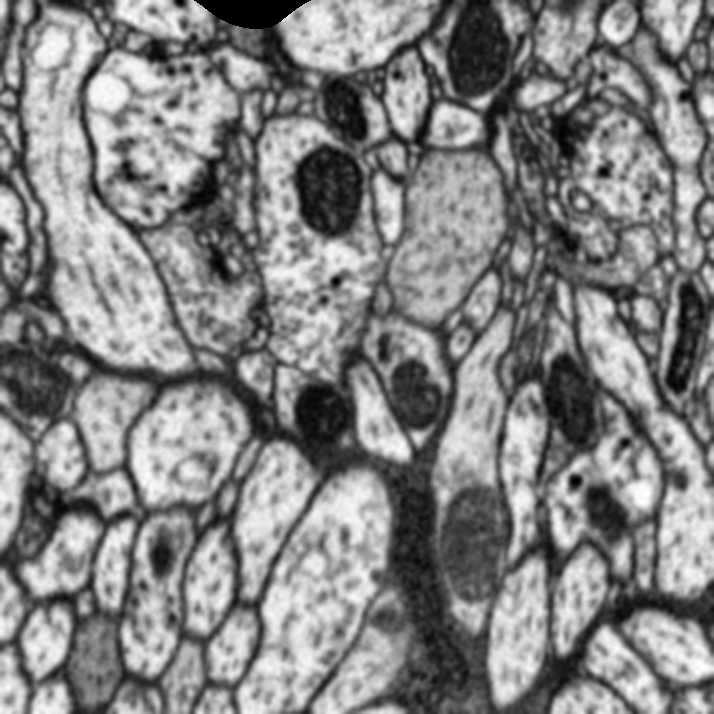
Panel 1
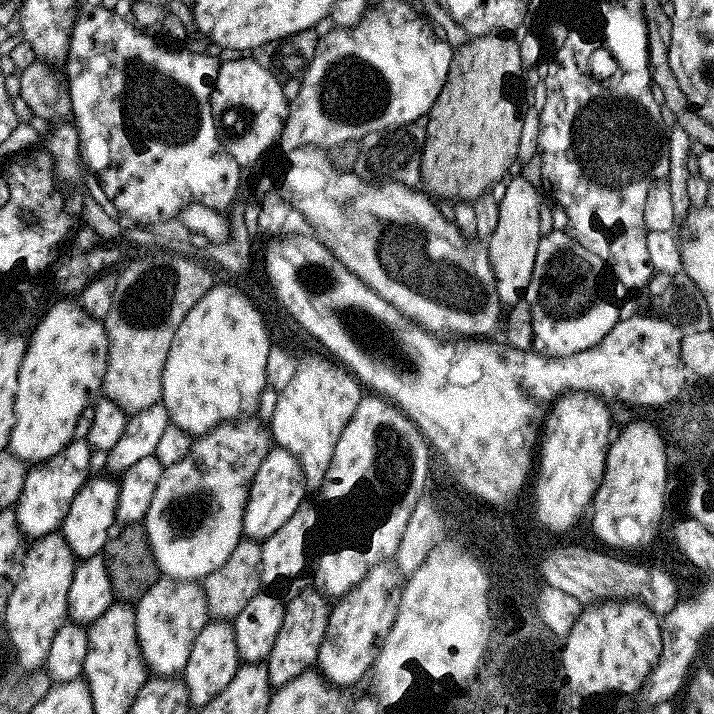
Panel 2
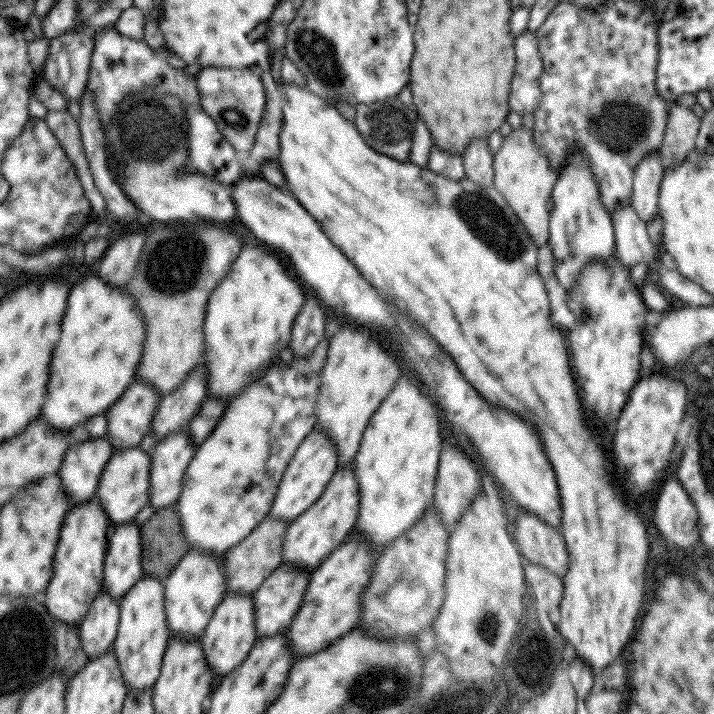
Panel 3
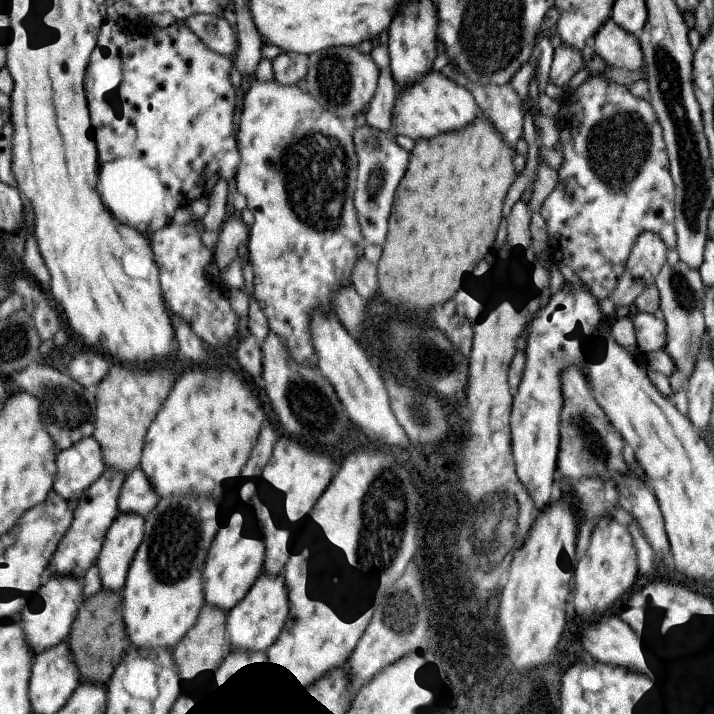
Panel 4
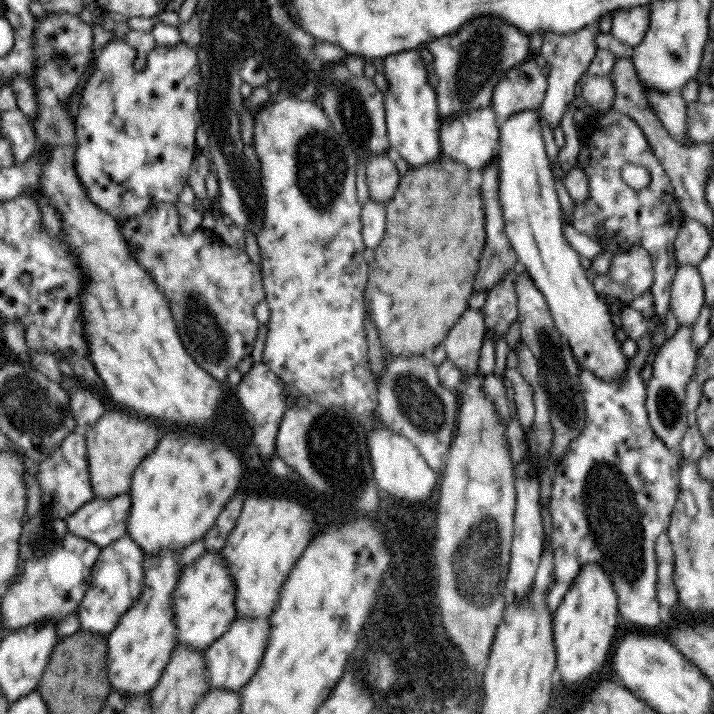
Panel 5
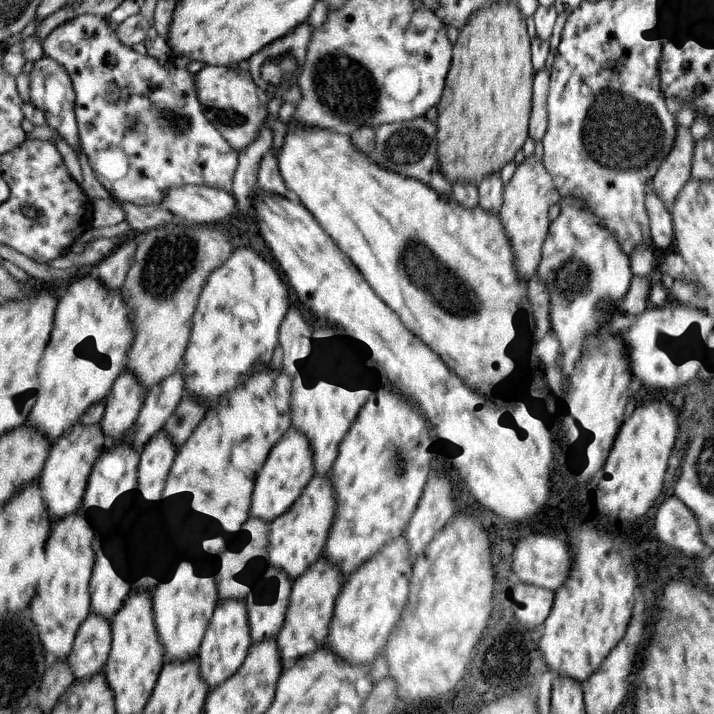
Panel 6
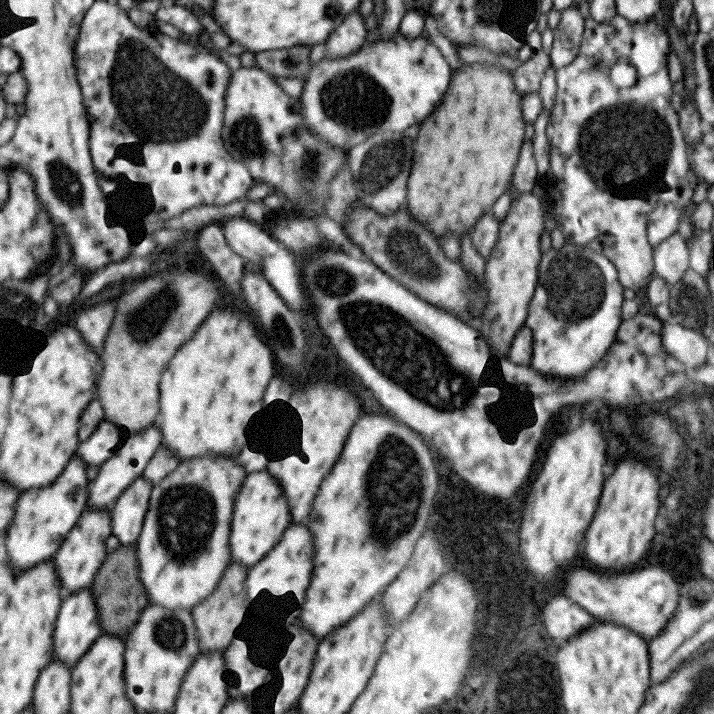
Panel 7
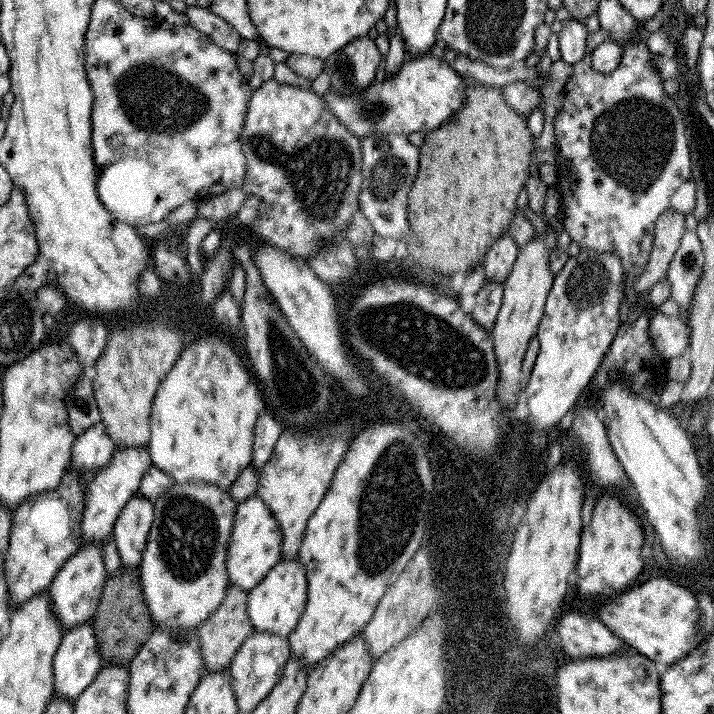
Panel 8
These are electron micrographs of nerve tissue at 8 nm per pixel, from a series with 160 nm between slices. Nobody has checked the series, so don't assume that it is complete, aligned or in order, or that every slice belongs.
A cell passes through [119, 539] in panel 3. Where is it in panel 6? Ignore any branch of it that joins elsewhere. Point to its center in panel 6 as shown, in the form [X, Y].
[113, 583]

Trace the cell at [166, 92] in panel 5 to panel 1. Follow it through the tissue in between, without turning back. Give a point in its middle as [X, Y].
[158, 120]

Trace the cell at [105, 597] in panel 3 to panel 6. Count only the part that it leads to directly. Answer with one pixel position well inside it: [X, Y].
[92, 650]

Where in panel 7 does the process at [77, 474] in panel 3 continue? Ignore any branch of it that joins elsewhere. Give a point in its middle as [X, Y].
[45, 517]

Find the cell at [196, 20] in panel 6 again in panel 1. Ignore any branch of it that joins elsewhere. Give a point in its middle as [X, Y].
[355, 8]

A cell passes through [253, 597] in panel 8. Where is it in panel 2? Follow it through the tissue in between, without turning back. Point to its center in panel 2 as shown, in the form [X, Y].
[292, 555]

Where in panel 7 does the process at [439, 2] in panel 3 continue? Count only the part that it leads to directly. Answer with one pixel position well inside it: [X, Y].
[467, 149]

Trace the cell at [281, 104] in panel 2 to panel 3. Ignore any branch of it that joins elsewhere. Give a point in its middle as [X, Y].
[236, 100]

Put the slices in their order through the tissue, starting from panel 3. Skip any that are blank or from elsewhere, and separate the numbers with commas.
3, 6, 2, 7, 8, 4, 1, 5

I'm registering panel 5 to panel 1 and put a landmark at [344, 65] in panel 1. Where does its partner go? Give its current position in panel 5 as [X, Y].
[341, 43]

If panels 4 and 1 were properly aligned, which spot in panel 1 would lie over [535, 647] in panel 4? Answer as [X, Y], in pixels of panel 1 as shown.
[524, 648]

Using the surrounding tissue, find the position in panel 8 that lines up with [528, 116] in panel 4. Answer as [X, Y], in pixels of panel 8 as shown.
[534, 112]

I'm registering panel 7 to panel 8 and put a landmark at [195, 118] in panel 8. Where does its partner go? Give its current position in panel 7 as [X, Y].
[187, 120]

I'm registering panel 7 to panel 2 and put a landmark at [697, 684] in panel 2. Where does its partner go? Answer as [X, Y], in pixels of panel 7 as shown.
[683, 685]

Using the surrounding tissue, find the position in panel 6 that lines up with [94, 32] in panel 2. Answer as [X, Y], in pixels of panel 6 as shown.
[90, 42]

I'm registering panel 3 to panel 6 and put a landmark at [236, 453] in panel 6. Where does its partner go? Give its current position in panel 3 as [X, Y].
[241, 476]

